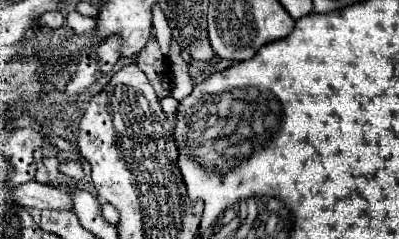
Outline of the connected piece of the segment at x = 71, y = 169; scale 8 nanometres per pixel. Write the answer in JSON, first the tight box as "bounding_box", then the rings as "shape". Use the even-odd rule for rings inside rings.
{"bounding_box":[59,163,83,181],"shape":[[[63,163],[63,165],[59,165],[59,171],[63,171],[65,175],[69,175],[69,177],[73,177],[77,181],[83,179],[83,167],[81,167],[81,163]]]}

